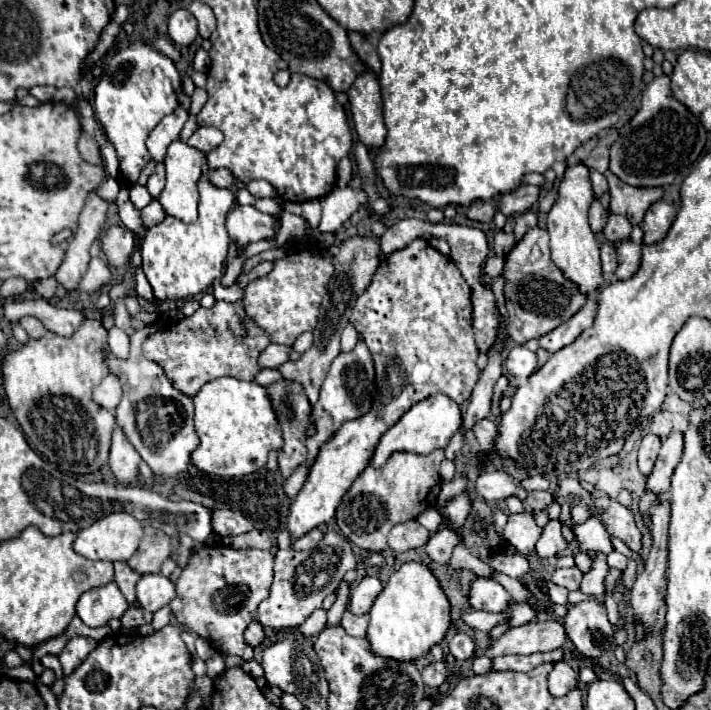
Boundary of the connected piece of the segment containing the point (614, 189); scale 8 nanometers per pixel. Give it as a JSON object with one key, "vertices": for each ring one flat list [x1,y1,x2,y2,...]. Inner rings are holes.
{"vertices":[[606,172,610,184,610,214,628,216,632,224,640,224,646,210,664,196,662,188,634,188,624,184,612,172]]}

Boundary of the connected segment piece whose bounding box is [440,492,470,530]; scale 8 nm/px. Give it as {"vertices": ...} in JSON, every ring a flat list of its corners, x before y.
{"vertices":[[462,492,458,498,450,500,448,504,444,504,444,506,440,508,440,514,442,514,442,516,448,516,450,522,452,522,452,526,454,526,456,530,462,528,462,524,464,524,464,520,466,520,468,512,470,512,470,498,466,496,466,492]]}

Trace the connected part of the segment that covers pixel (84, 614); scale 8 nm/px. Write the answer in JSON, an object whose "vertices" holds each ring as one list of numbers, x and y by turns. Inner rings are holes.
{"vertices":[[114,582,82,594,76,604,80,620,90,628,106,626,112,618,120,618,126,608,128,602,124,600,122,592,116,588]]}

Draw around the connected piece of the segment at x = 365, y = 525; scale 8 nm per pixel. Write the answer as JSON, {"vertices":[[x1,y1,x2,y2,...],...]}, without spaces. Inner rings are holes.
{"vertices":[[436,450,428,456,396,452,382,468,366,466,336,508,336,524,340,532,348,538,348,542,366,552,384,552,388,548,388,532,396,524,416,518,426,508,434,508,442,486,438,474,442,460,444,450]]}

